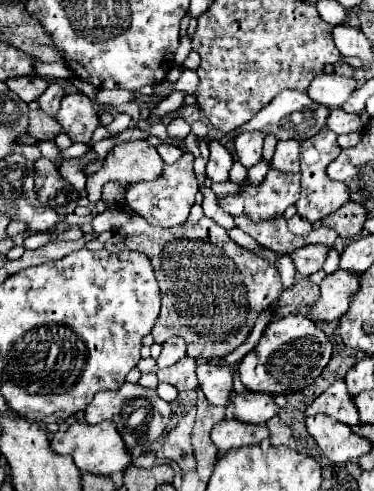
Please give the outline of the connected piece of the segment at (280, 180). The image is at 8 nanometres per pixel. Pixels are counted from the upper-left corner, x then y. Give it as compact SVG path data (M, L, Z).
M272 167L268 171L268 175L262 179L262 183L252 185L248 179L244 179L240 183L238 195L218 195L216 203L232 217L248 215L248 219L260 223L260 221L280 217L290 205L294 205L298 201L298 195L300 195L300 173L284 173L284 171L278 171Z

